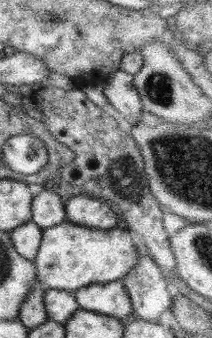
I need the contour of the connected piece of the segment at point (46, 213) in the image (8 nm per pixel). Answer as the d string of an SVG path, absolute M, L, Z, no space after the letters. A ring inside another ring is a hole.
M43 190L33 197L31 210L32 221L42 229L66 220L66 208L61 196L49 190Z

